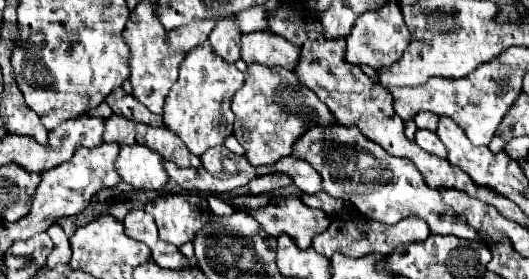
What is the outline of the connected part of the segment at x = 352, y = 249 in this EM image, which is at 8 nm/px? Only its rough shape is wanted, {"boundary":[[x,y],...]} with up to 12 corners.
{"boundary":[[367,217],[337,219],[313,241],[325,257],[393,253],[425,241],[429,229],[415,217],[383,225]]}

